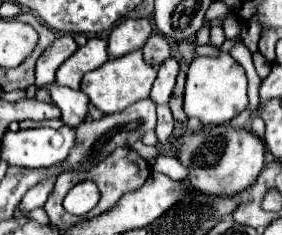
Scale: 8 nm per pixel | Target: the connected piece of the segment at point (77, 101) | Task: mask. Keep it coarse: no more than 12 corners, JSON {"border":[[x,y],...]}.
{"border":[[56,84],[42,88],[76,128],[86,120],[90,100],[82,90]]}

